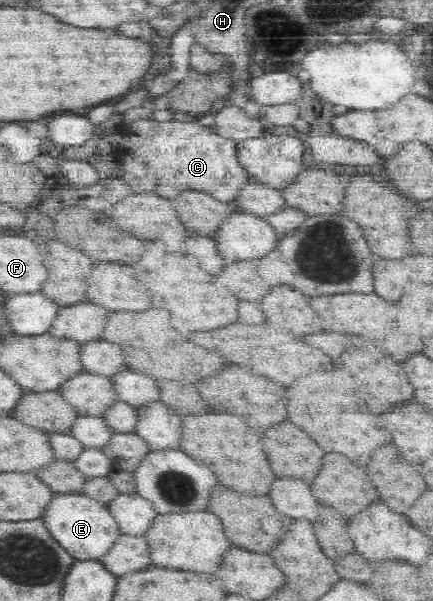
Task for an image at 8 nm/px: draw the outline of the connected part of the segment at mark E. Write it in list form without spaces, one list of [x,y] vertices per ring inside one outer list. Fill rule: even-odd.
[[[77,492],[56,494],[41,518],[61,547],[67,549],[71,557],[81,561],[83,559],[99,560],[122,536],[116,519],[106,505],[95,498]]]

